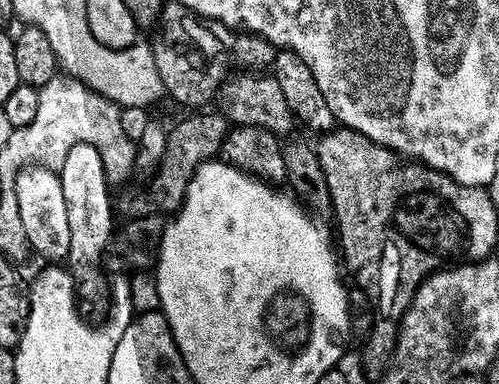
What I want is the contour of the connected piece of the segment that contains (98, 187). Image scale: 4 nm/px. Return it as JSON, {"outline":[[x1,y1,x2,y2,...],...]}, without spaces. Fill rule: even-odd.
{"outline":[[78,142,68,149,58,173,62,196,66,200,66,220,70,220,70,255,76,258,76,267,72,266,70,271,76,281,79,313,84,316,93,314,96,320,100,320,109,308,109,279,104,278,96,261,100,254,107,252,108,241,112,238,112,198,108,195,110,179,104,171,102,156,98,156,98,148,85,142]]}

